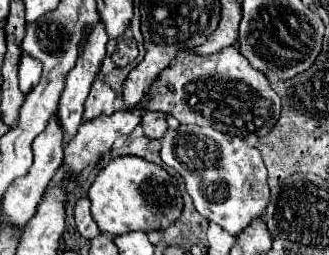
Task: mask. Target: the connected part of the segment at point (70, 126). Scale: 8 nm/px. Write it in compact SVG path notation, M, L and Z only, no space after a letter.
M96 24L84 44L84 50L76 66L66 76L66 86L62 90L58 104L58 122L64 132L64 140L72 140L74 134L78 132L78 126L82 124L86 96L90 92L98 68L106 58L106 42L108 36L104 32L104 26Z

